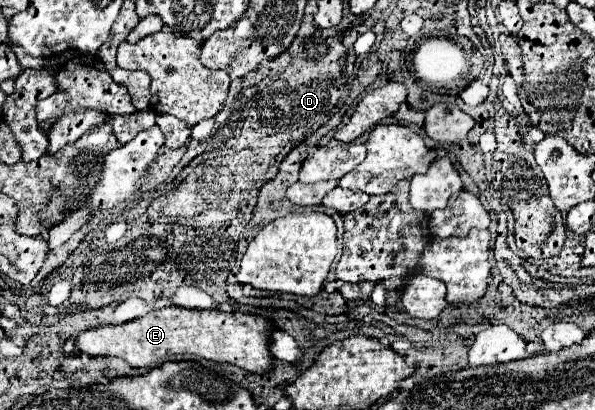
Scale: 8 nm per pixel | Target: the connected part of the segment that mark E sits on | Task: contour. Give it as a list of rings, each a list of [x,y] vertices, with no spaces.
[[[164,307],[146,313],[122,325],[104,325],[82,331],[74,339],[78,353],[90,357],[120,357],[132,367],[152,367],[162,363],[168,355],[196,355],[214,363],[232,363],[250,373],[264,373],[272,367],[272,353],[268,351],[268,329],[272,325],[258,315],[226,313],[220,309],[200,311],[186,307]]]

